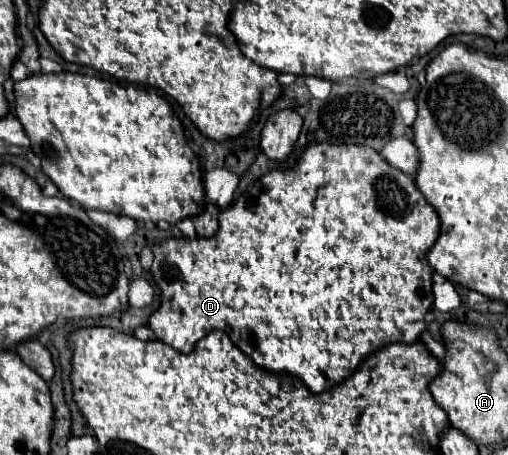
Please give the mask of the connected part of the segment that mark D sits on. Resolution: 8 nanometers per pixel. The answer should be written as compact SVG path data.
M309 144L295 166L287 170L271 170L263 174L255 184L251 184L235 202L231 202L219 214L219 230L211 238L167 238L161 244L149 246L153 250L153 264L149 268L153 282L161 288L161 304L149 316L149 328L153 330L155 338L169 344L179 352L191 352L191 346L203 336L211 332L211 328L219 328L227 332L231 342L243 350L257 366L263 366L269 372L287 372L303 380L303 384L319 394L323 390L331 390L341 380L351 376L359 362L367 358L369 352L383 348L393 342L417 342L419 334L425 330L425 314L433 306L433 292L431 292L431 276L433 270L425 258L427 250L435 244L439 236L439 216L435 208L423 198L417 190L413 176L393 168L377 150L371 146L357 146L357 144Z

